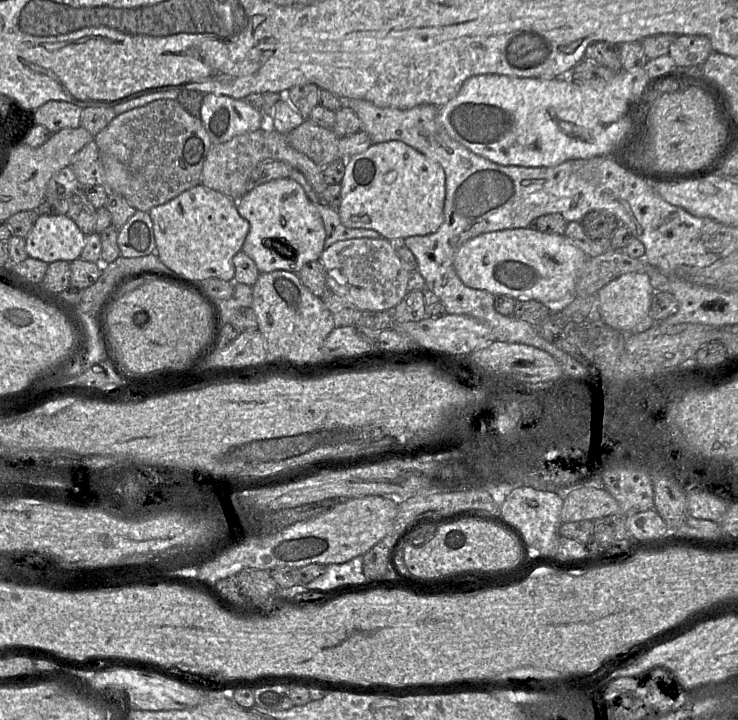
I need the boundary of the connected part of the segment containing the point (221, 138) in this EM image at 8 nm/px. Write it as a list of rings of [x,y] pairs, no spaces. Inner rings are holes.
[[[207,93],[203,97],[201,121],[211,142],[219,144],[260,129],[262,115],[242,99]]]

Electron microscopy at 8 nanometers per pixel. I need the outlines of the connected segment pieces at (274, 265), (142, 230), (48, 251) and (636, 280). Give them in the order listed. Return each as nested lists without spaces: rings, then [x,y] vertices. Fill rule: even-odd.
[[[279,178],[256,186],[237,201],[237,210],[250,225],[241,251],[255,262],[260,273],[275,270],[298,273],[306,263],[320,259],[326,239],[323,220],[302,186],[294,179]]]
[[[137,210],[119,229],[117,242],[123,257],[140,257],[155,253],[156,241],[149,212]]]
[[[66,214],[42,215],[25,238],[29,257],[45,263],[72,262],[80,258],[86,235]]]
[[[647,273],[621,275],[597,292],[602,321],[616,331],[632,333],[632,329],[649,315],[653,294]]]

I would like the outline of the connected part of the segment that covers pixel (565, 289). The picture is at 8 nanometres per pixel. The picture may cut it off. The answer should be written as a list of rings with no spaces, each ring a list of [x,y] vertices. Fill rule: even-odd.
[[[527,227],[487,232],[466,241],[455,255],[454,268],[467,287],[494,295],[507,295],[515,300],[536,300],[553,313],[560,312],[573,301],[578,273],[588,258],[565,235],[544,233]]]

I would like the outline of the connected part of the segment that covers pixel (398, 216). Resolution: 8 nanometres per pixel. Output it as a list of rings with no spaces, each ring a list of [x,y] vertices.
[[[391,140],[372,144],[366,151],[346,159],[345,173],[340,184],[341,203],[338,214],[347,228],[373,229],[391,242],[401,242],[409,236],[434,233],[444,221],[444,168],[402,141]]]

